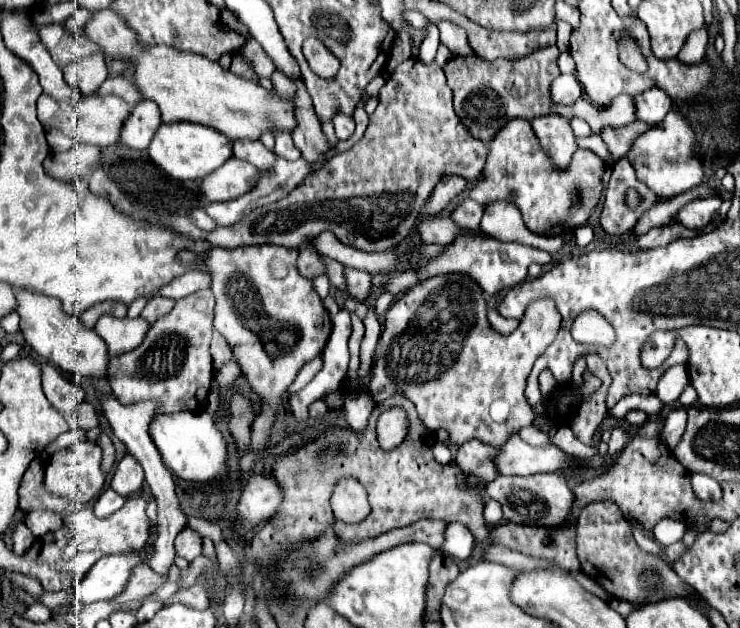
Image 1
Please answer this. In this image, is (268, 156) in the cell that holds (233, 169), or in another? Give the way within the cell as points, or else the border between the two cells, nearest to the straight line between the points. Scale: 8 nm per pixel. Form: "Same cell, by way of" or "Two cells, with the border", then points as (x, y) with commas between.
Two cells, with the border (234, 156), (237, 157), (237, 159), (248, 161), (249, 163), (251, 163), (251, 165), (254, 165), (256, 167), (256, 170), (259, 170), (261, 173)

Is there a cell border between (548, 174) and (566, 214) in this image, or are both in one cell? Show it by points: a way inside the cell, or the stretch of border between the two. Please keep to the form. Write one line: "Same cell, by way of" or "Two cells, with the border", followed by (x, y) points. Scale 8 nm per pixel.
Same cell, by way of (547, 194)

